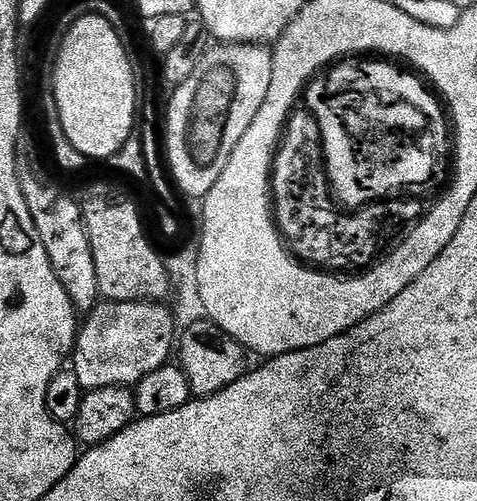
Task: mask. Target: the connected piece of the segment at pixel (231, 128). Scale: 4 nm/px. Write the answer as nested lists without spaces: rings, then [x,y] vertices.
[[[228,44],[226,46],[215,46],[219,48],[211,48],[202,53],[201,59],[211,64],[221,64],[225,62],[231,68],[231,74],[235,78],[235,86],[237,86],[237,108],[235,112],[229,114],[229,120],[223,128],[223,134],[219,138],[217,150],[225,152],[225,154],[215,154],[217,160],[221,162],[209,162],[209,164],[199,164],[197,162],[197,176],[205,176],[209,174],[209,168],[217,168],[221,170],[221,166],[226,166],[230,160],[230,155],[238,148],[238,143],[245,135],[245,130],[249,130],[249,126],[253,126],[253,120],[257,116],[262,103],[265,102],[265,94],[269,91],[269,82],[273,73],[272,53],[263,46],[252,46],[250,44]]]

